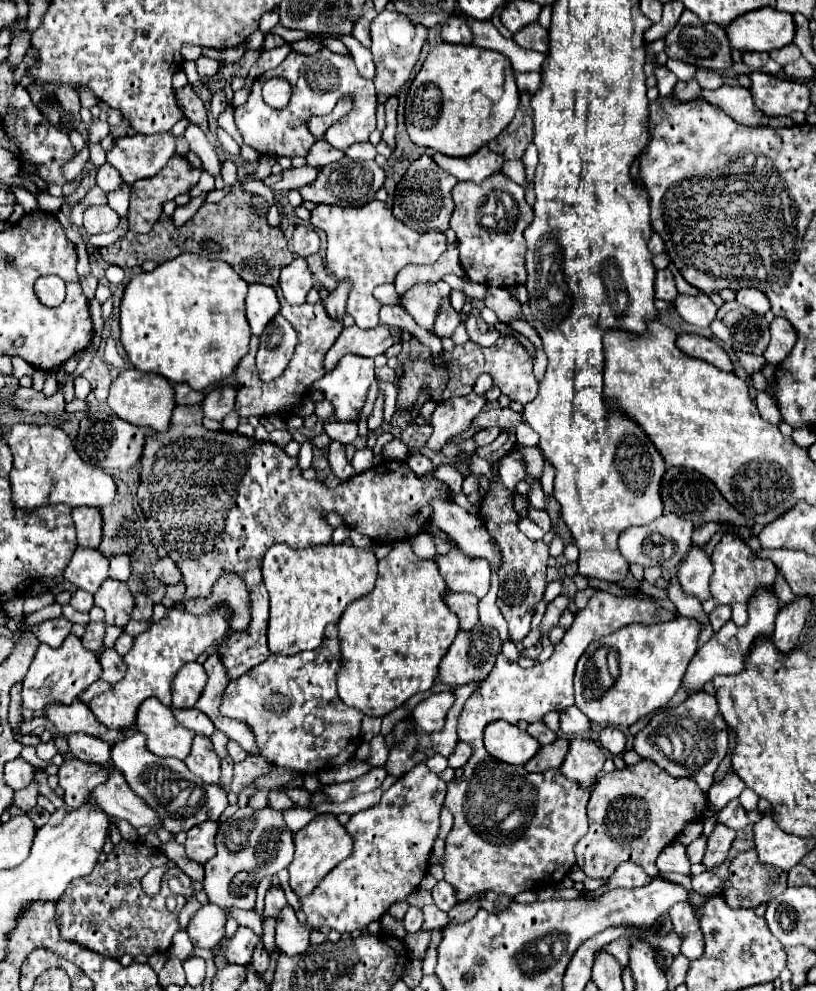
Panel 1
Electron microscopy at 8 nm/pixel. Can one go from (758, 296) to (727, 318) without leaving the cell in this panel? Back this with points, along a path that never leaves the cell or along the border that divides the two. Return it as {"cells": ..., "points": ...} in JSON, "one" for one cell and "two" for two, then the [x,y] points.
{"cells":"two","points":[[735,300],[738,303],[740,303],[740,305],[747,307],[750,311],[753,311],[754,313],[764,316]]}

